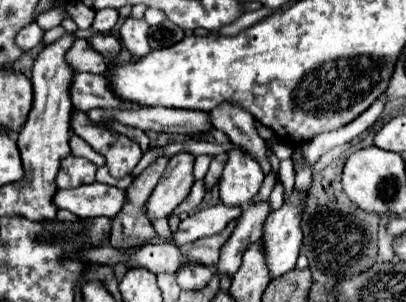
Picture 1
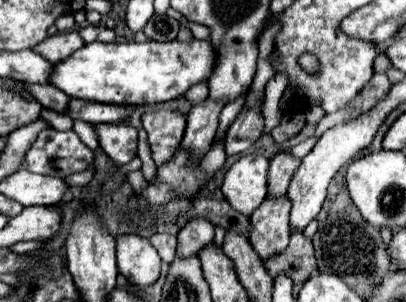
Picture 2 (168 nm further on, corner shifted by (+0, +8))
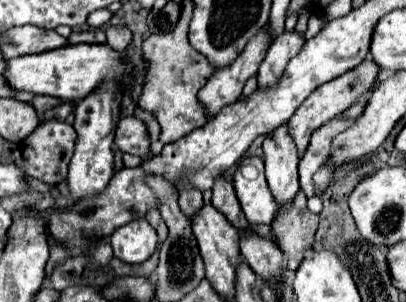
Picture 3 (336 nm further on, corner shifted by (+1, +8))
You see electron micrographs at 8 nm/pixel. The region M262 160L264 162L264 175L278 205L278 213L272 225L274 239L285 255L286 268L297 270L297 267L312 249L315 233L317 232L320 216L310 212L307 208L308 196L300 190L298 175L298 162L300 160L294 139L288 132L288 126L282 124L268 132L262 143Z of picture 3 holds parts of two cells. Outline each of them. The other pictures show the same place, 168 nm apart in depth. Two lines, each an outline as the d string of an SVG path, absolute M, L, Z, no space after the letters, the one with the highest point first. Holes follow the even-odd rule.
M282 124L268 132L262 143L264 175L278 207L291 203L300 190L298 162L300 160L288 126Z
M298 190L291 203L278 209L272 225L274 239L285 255L286 268L297 270L297 267L312 249L320 216L307 208L308 196Z

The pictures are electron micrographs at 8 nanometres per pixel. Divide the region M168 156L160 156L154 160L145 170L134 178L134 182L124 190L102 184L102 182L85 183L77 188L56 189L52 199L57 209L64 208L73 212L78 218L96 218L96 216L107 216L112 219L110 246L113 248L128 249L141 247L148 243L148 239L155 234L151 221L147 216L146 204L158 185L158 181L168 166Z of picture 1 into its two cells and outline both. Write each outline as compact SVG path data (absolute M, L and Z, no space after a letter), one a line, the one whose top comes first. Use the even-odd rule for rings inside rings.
M160 156L154 160L145 170L134 178L134 182L125 189L124 206L121 207L120 212L114 219L112 219L111 240L110 246L113 248L128 249L133 247L141 247L148 243L148 239L155 234L155 229L152 227L151 221L147 216L146 204L148 198L152 195L158 185L158 181L163 175L164 170L168 166L168 156Z
M98 181L77 188L56 189L52 199L57 209L69 210L78 218L107 216L111 219L118 215L124 201L124 190Z

